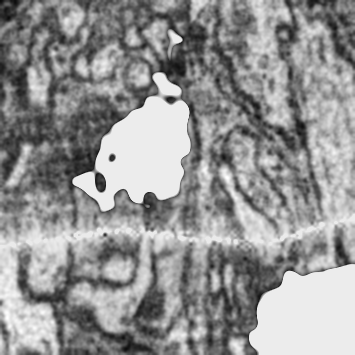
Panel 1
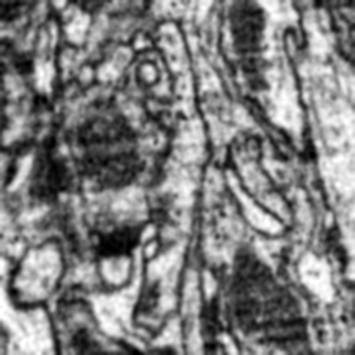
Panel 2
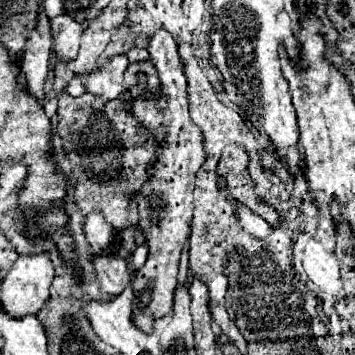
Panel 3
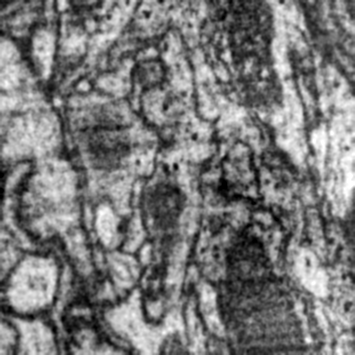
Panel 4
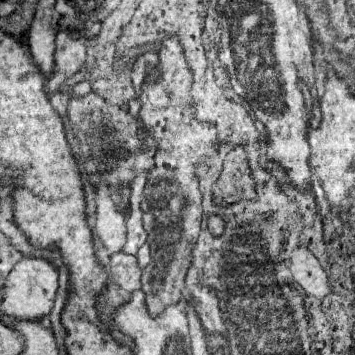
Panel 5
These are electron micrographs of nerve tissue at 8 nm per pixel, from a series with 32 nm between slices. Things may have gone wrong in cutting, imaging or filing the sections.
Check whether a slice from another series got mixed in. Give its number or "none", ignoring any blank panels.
none

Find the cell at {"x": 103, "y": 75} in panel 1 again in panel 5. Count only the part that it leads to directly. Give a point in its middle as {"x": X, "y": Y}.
{"x": 118, "y": 91}

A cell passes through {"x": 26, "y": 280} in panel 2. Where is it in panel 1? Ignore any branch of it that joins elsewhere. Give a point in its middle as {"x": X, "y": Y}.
{"x": 49, "y": 267}

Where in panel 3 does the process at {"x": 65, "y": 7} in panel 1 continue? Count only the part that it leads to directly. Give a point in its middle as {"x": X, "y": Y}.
{"x": 66, "y": 31}

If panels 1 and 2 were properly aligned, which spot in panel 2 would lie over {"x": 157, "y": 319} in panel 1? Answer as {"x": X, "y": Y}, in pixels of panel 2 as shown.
{"x": 150, "y": 320}

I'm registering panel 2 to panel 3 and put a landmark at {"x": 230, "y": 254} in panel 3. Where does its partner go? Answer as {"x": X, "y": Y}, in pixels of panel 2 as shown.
{"x": 238, "y": 248}

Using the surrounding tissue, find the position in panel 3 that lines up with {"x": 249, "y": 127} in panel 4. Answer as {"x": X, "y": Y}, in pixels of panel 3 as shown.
{"x": 241, "y": 133}

